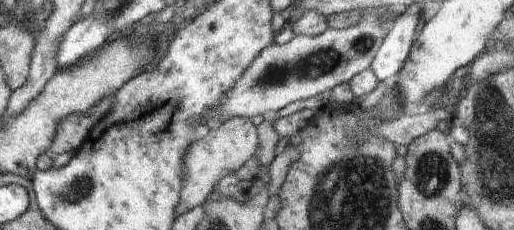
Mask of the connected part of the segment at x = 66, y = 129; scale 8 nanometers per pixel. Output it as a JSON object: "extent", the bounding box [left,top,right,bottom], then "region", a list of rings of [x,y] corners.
{"extent":[50,114,100,156],"region":[[[71,114],[66,121],[63,122],[59,129],[59,134],[55,136],[55,141],[52,142],[50,154],[55,156],[63,152],[78,150],[96,122],[100,121],[98,114],[92,116],[84,116],[79,114]]]}

